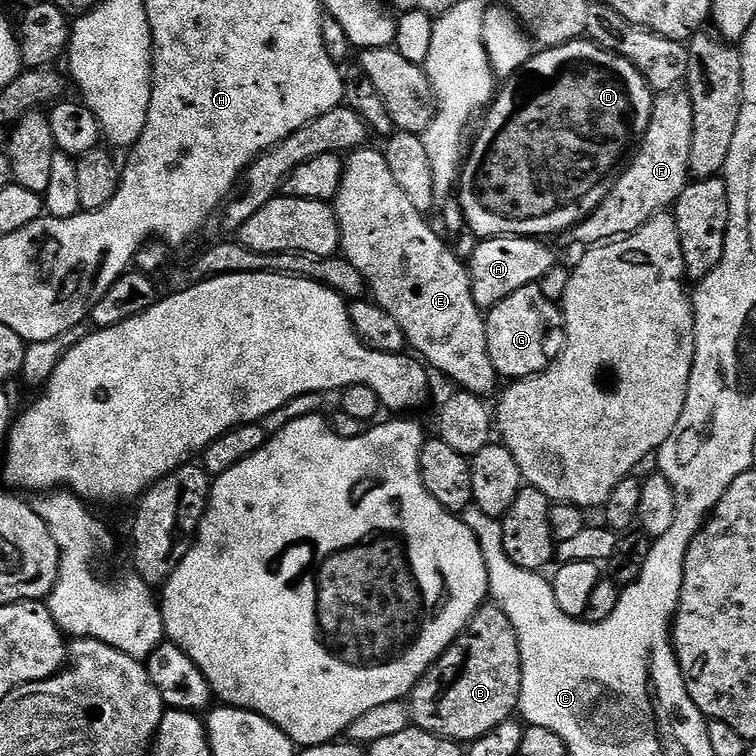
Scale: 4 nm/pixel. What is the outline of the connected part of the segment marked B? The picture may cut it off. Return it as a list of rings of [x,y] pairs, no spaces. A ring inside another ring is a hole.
[[[485,602],[457,640],[416,684],[410,697],[410,720],[415,727],[444,740],[471,742],[517,715],[521,690],[518,634],[514,634],[510,618],[502,614],[498,605]]]

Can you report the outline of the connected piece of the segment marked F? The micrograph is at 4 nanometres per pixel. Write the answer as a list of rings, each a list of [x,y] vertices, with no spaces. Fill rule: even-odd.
[[[673,90],[661,92],[653,99],[650,126],[644,139],[639,141],[634,155],[629,159],[625,169],[616,179],[615,186],[602,198],[602,202],[587,216],[582,223],[571,229],[570,237],[576,244],[583,246],[599,246],[613,240],[621,239],[632,232],[637,232],[652,216],[661,215],[671,209],[682,194],[682,190],[690,183],[690,142],[694,142],[694,106],[687,91]]]

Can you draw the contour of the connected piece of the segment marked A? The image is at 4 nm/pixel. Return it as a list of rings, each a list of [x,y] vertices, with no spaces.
[[[494,236],[484,238],[472,252],[472,257],[467,257],[468,273],[472,279],[472,297],[474,302],[482,310],[491,310],[498,302],[510,298],[514,290],[522,290],[531,284],[539,285],[540,279],[556,264],[556,256],[547,248],[545,241],[530,236]]]

